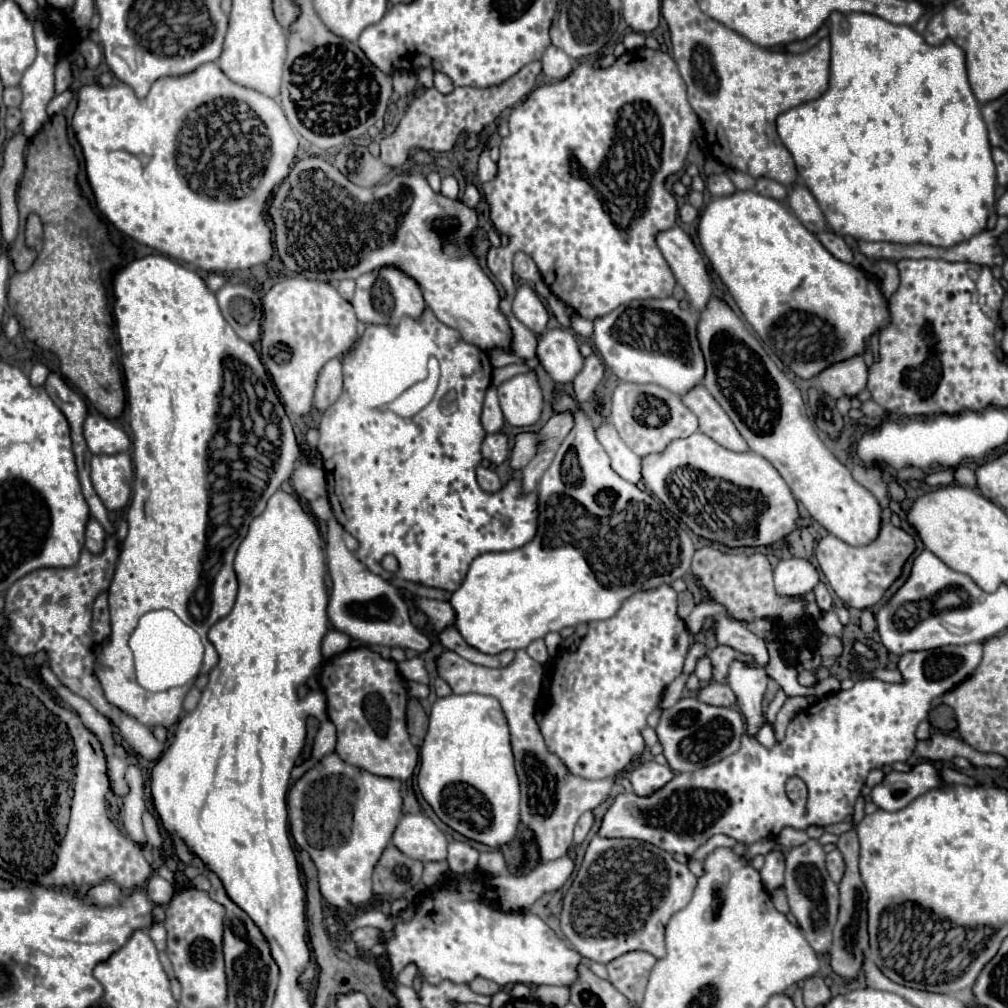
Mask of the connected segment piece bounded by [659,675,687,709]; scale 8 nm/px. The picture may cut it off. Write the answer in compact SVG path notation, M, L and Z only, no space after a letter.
M679 675L679 677L665 689L665 693L663 693L663 697L661 697L661 703L659 703L663 709L665 709L665 707L673 707L673 705L681 699L685 681L687 681L687 675Z

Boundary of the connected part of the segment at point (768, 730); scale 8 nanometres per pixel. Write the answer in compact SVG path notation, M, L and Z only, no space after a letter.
M769 723L761 727L761 731L759 731L759 735L757 735L757 741L759 741L761 745L765 745L767 749L773 749L773 747L775 747L775 735L773 735L773 727L771 727Z

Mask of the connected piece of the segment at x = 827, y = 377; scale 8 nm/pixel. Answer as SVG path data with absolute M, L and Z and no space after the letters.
M863 355L849 357L845 361L833 363L817 375L817 381L827 395L839 399L843 395L853 397L867 385L867 365Z

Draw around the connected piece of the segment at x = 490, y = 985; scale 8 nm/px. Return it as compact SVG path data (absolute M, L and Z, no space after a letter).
M475 977L475 979L469 983L469 987L471 987L471 991L481 993L481 995L493 995L493 993L497 993L497 991L501 989L497 983L493 983L493 981L489 981L489 979L483 979L483 977Z

